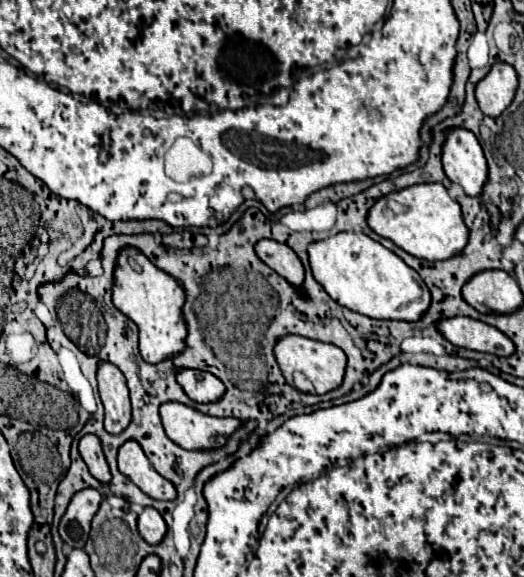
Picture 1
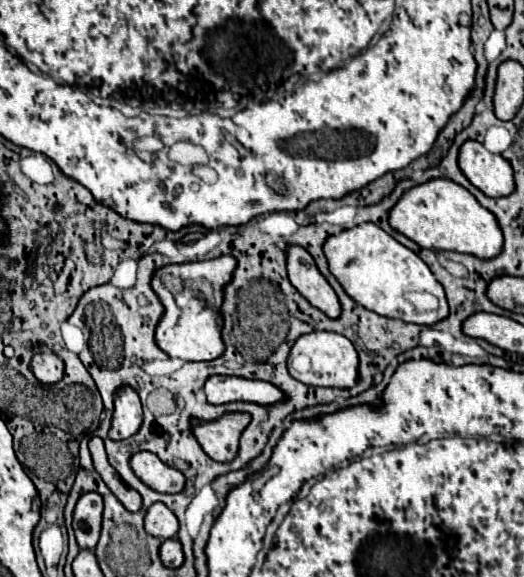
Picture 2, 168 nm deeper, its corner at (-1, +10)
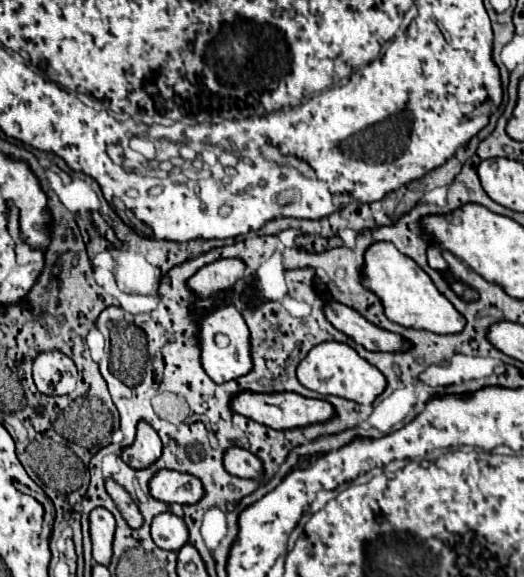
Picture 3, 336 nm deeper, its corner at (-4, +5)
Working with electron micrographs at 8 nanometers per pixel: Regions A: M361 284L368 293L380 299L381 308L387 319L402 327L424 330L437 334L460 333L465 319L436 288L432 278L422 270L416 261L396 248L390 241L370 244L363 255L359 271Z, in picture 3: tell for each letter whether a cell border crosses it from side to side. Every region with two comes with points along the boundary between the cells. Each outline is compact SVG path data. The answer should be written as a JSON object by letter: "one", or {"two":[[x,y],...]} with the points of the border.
{"A":"one"}

